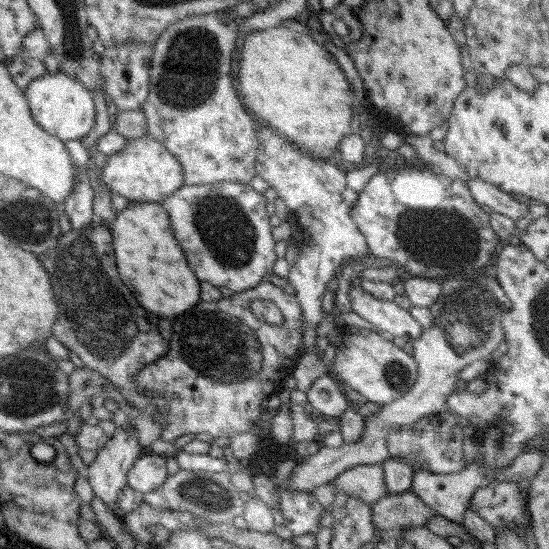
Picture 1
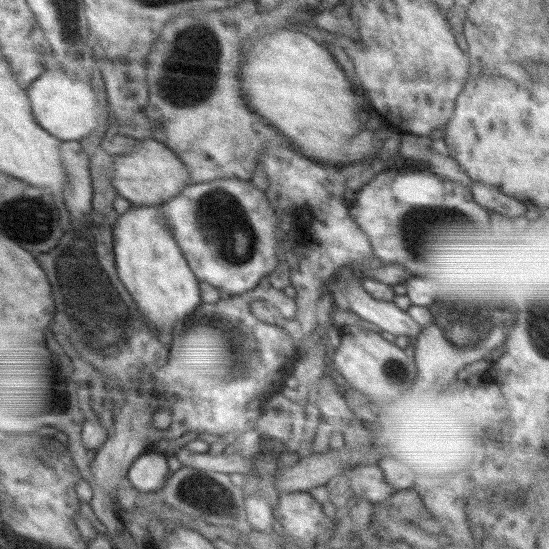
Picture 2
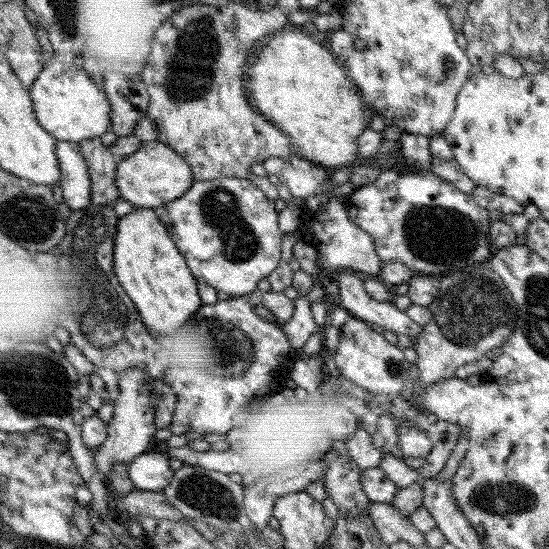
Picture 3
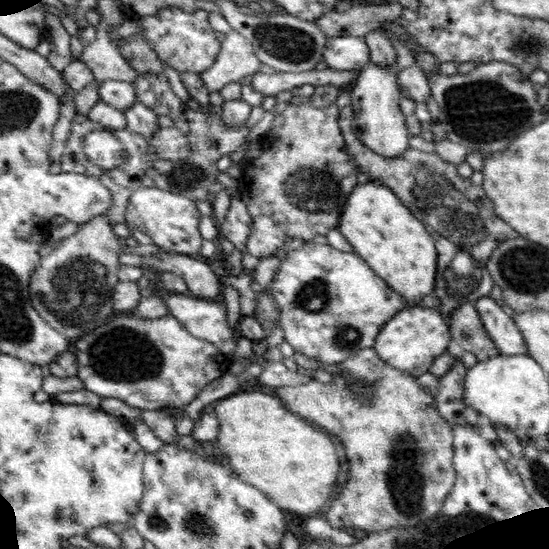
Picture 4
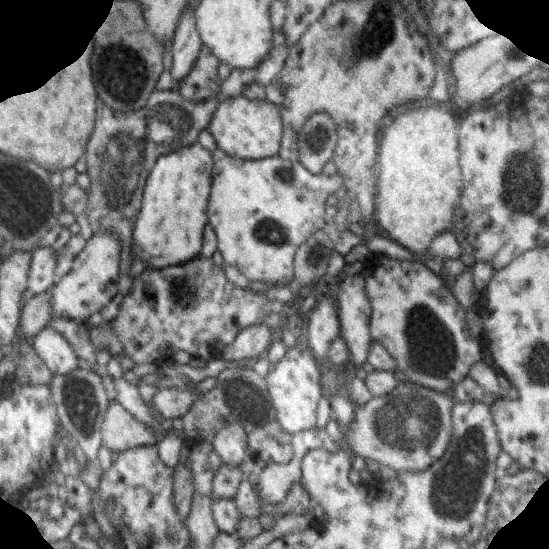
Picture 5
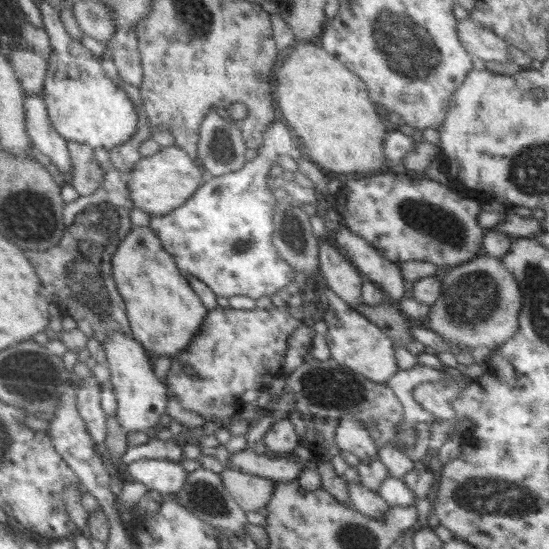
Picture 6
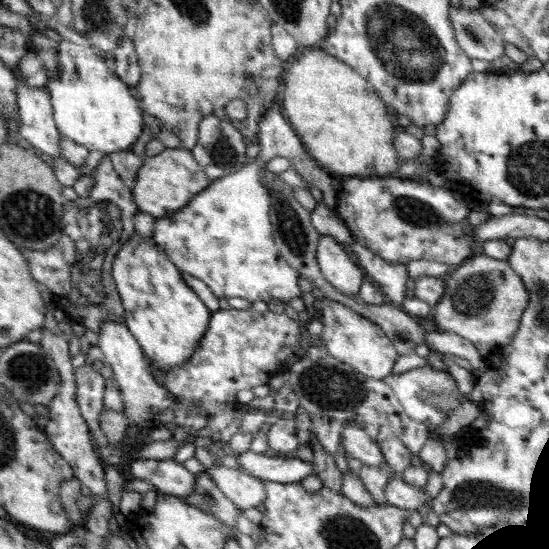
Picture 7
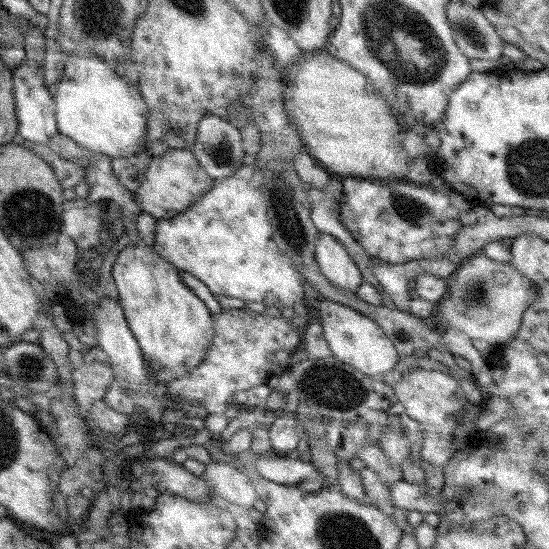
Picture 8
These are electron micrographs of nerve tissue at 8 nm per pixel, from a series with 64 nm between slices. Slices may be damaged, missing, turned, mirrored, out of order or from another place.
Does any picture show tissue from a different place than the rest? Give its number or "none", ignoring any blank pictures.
none

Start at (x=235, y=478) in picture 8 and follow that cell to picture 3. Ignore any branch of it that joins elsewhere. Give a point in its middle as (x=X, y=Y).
(x=258, y=500)

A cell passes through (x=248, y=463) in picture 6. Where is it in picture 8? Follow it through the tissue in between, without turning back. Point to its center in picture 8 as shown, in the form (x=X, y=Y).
(x=284, y=472)

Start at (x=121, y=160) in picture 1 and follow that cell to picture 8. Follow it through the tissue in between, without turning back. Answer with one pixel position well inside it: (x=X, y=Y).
(x=173, y=184)

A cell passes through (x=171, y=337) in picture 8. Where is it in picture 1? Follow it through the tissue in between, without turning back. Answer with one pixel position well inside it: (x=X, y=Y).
(x=148, y=255)

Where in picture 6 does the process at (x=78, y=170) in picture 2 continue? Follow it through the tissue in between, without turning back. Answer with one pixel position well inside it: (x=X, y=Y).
(x=43, y=136)

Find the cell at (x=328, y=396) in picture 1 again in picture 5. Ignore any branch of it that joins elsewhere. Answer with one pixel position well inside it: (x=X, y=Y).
(x=230, y=443)

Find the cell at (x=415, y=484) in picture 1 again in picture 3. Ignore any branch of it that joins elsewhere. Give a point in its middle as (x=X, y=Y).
(x=438, y=501)

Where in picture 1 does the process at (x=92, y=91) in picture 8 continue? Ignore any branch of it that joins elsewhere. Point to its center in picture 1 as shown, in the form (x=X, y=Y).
(x=60, y=104)

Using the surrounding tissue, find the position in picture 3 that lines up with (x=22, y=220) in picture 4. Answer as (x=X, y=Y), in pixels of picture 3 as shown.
(x=506, y=388)

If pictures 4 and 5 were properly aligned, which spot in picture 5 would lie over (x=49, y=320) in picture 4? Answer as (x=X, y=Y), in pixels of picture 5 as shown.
(x=444, y=429)

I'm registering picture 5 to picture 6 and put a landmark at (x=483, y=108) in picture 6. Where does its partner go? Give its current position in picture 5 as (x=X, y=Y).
(x=541, y=280)

